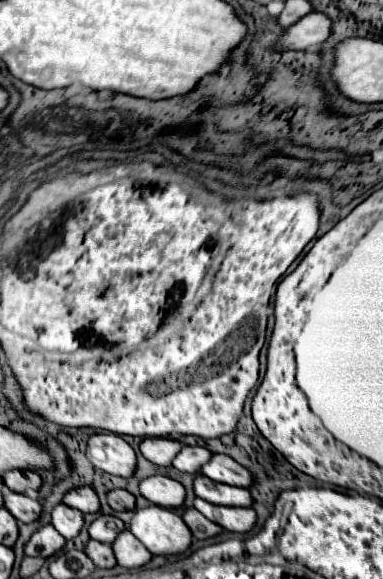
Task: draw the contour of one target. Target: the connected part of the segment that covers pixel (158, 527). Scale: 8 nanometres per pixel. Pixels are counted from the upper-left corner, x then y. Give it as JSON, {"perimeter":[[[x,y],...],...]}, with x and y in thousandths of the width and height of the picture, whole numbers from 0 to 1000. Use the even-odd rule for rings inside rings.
{"perimeter":[[[420,874],[358,881],[337,905],[337,915],[405,960],[473,957],[499,943],[504,933],[499,915],[478,902],[478,895]]]}

